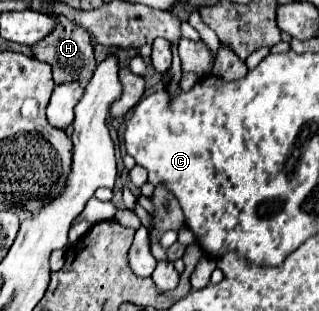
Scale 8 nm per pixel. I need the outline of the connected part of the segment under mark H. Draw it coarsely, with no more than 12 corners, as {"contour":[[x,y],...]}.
{"contour":[[66,17],[34,57],[56,83],[88,83],[96,69],[88,31]]}

